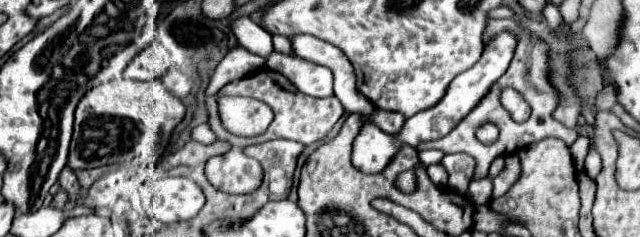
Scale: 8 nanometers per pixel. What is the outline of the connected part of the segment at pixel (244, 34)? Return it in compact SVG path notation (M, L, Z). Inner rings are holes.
M237 18L233 22L233 34L237 36L237 42L247 48L249 52L263 56L273 50L271 34L267 34L259 24L255 24L251 18Z

